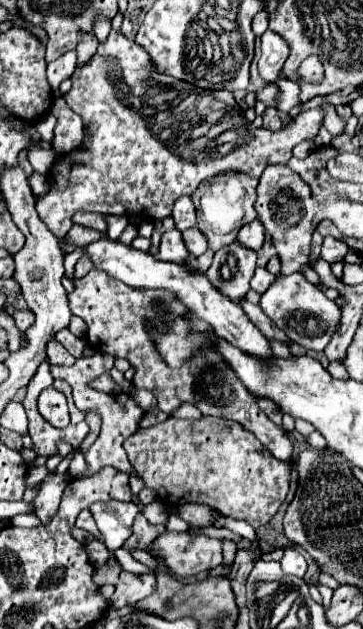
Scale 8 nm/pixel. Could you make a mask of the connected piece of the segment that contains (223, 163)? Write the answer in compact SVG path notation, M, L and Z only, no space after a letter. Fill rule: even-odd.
M112 30L108 40L98 46L96 54L74 70L70 80L72 80L72 88L64 96L64 100L84 120L82 146L74 148L68 154L56 156L56 162L48 172L50 190L44 196L36 198L36 210L40 214L40 220L58 238L62 238L72 228L74 224L72 216L78 210L120 214L120 216L134 214L142 218L150 216L152 220L162 220L170 216L172 202L184 194L192 194L202 180L208 180L212 176L230 170L244 172L252 178L260 178L266 164L286 164L292 158L292 148L304 140L314 140L318 128L322 126L320 108L300 112L296 118L290 118L290 122L276 132L268 128L248 126L246 144L242 146L232 144L228 154L220 156L220 144L214 146L214 140L206 136L208 130L220 118L220 110L216 108L216 104L212 110L216 114L208 116L210 110L200 106L200 98L204 96L204 90L184 80L176 80L168 74L160 74L152 64L150 54L134 40L126 38L120 30Z

